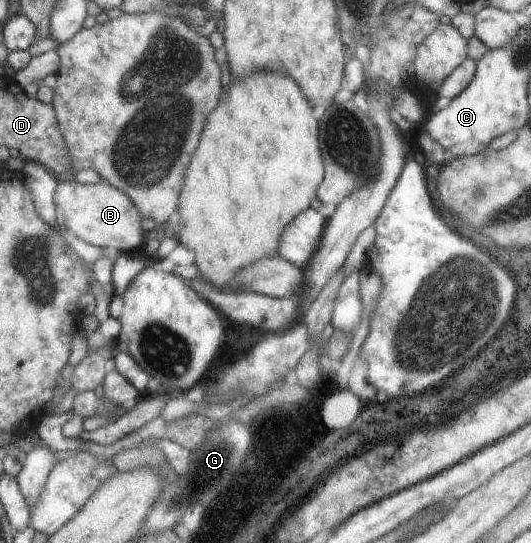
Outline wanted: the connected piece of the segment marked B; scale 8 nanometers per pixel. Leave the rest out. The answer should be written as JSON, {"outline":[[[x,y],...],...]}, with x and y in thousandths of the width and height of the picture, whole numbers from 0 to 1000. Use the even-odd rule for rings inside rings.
{"outline":[[[126,324],[111,328],[98,354],[98,372],[115,414],[154,446],[217,457],[220,464],[245,464],[266,453],[279,435],[264,416],[267,400],[252,376],[203,337],[143,339]]]}

